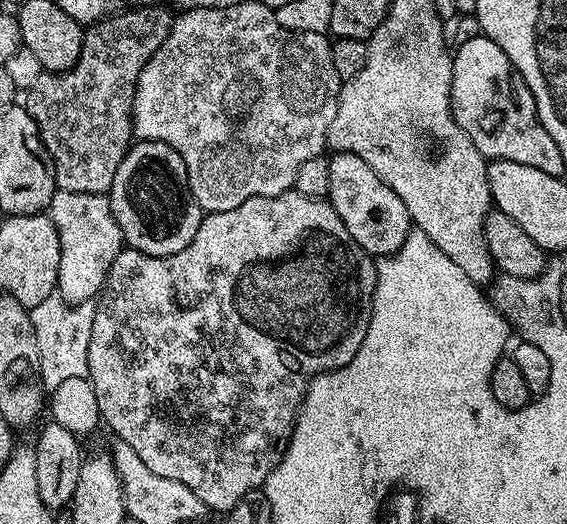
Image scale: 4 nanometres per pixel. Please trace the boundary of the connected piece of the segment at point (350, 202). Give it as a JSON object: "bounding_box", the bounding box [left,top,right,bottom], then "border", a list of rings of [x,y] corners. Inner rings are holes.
{"bounding_box":[326,152,413,258],"border":[[[348,152],[334,153],[329,159],[329,190],[326,199],[331,209],[345,222],[345,230],[353,234],[353,242],[361,246],[368,256],[382,258],[392,256],[405,242],[405,238],[413,231],[411,215],[405,210],[405,202],[393,194],[377,174],[373,174],[369,164],[357,158],[357,154]]]}

